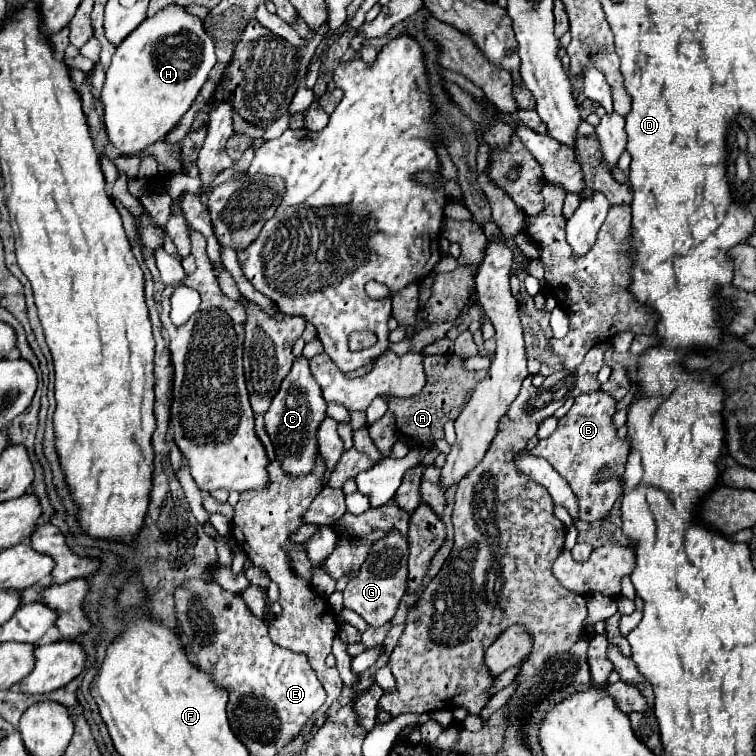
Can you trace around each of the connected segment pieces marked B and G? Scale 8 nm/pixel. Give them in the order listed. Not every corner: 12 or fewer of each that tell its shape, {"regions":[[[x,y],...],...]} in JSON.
{"regions":[[[579,395],[533,455],[579,499],[581,521],[621,495],[615,401]],[[373,541],[343,591],[373,627],[391,621],[407,591],[409,541]]]}

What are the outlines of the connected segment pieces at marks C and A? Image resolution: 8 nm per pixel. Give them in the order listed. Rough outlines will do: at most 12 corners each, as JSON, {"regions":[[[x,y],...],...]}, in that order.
{"regions":[[[307,357],[293,361],[265,413],[277,459],[311,471],[327,403]],[[429,355],[417,397],[387,399],[399,433],[425,449],[443,439],[483,371]]]}

